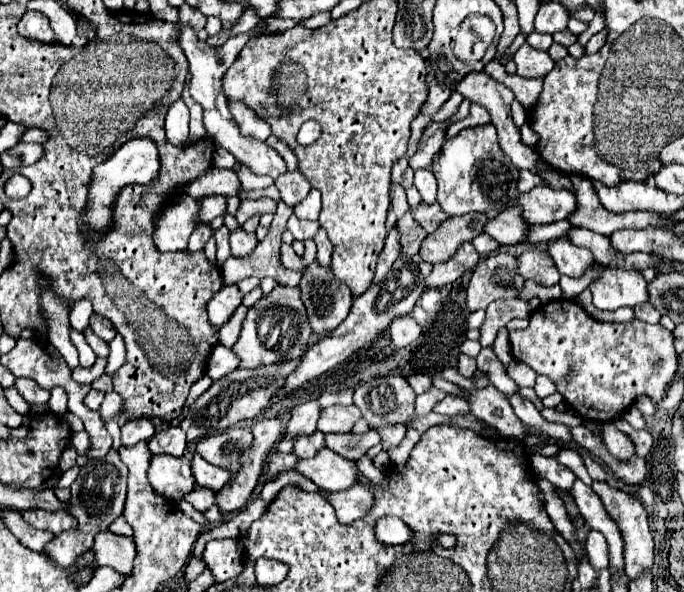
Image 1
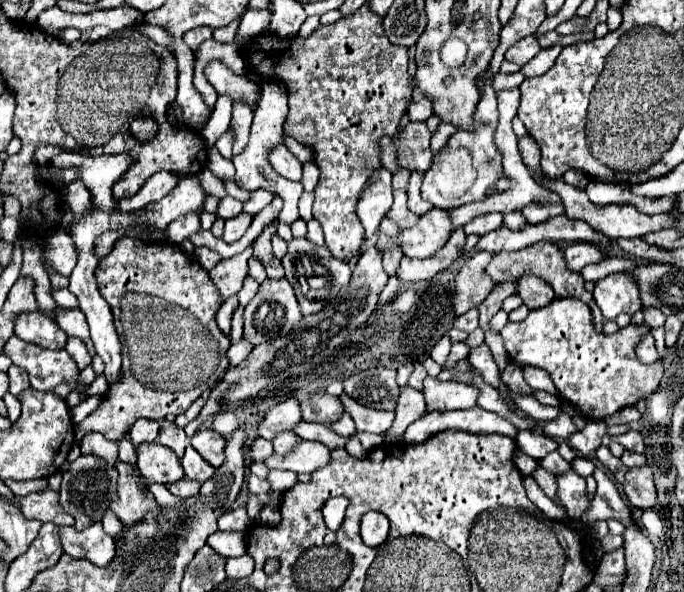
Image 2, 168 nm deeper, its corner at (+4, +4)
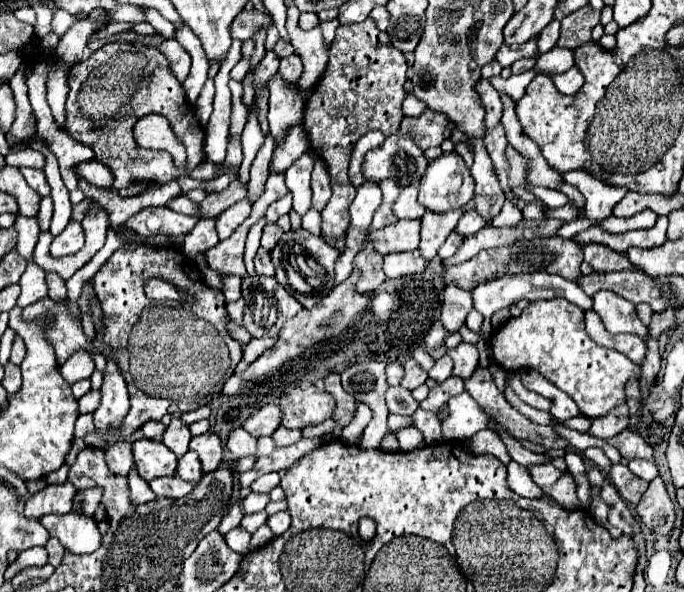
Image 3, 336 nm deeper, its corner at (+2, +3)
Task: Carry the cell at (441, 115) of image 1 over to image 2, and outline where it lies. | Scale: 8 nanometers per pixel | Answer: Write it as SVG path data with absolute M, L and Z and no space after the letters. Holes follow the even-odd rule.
M422 98L420 102L412 102L408 106L408 116L410 120L428 120L432 116L432 102L428 102L428 98Z

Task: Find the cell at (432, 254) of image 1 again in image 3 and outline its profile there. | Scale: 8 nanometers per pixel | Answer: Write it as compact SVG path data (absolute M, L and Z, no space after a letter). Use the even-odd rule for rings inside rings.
M404 219L390 223L382 229L370 229L368 241L372 241L378 253L400 253L400 251L414 251L420 243L420 219Z

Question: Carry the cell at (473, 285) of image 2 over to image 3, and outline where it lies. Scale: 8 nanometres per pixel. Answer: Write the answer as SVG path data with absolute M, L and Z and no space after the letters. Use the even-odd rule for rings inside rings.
M448 285L448 289L444 289L444 303L442 303L442 325L448 333L456 333L462 325L464 319L468 315L468 311L472 309L472 295L470 291L462 291L456 285Z

